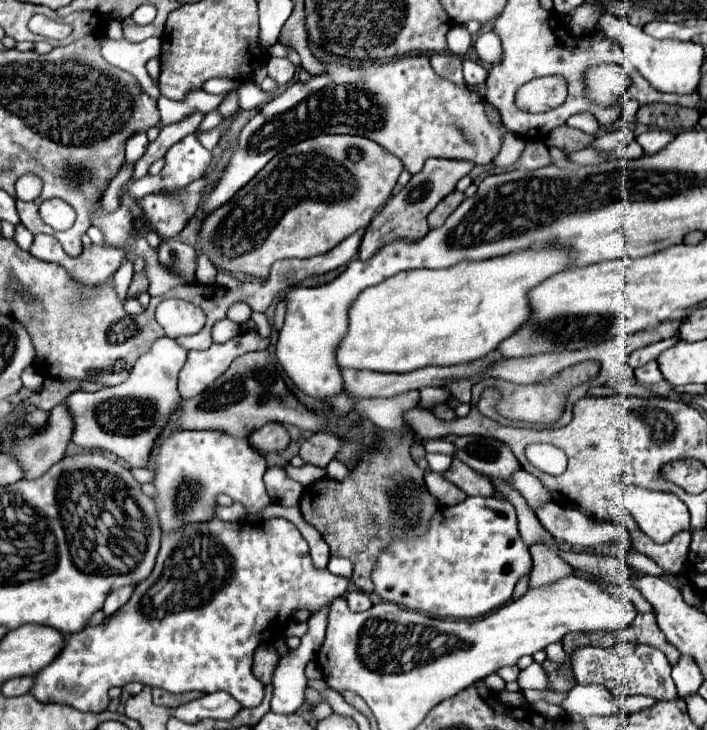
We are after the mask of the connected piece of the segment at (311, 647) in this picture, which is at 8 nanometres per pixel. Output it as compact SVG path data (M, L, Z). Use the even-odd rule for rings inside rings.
M330 604L322 606L318 612L314 612L310 618L308 618L308 632L302 636L302 644L292 650L286 658L280 658L276 670L274 670L274 678L272 678L272 684L274 684L274 696L272 696L272 712L276 714L294 714L302 702L304 702L304 688L306 688L306 676L304 676L304 666L308 660L314 658L314 654L320 650L322 642L324 642L324 632L326 632L326 624L328 624L328 612L330 612Z

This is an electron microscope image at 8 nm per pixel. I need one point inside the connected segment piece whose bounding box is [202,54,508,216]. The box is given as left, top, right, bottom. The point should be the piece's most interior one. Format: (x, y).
(404, 105)

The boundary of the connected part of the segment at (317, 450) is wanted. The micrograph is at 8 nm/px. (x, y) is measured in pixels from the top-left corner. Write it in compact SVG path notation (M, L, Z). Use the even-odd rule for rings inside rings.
M316 432L314 436L310 436L302 446L298 456L312 466L320 466L326 468L328 462L334 458L334 454L338 452L340 446L340 438L330 434L330 432Z

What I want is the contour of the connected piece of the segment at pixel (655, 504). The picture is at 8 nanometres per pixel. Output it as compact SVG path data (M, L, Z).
M630 488L628 504L634 506L632 514L638 526L658 544L668 542L680 530L690 530L690 514L682 500L674 494L650 492L642 488Z

